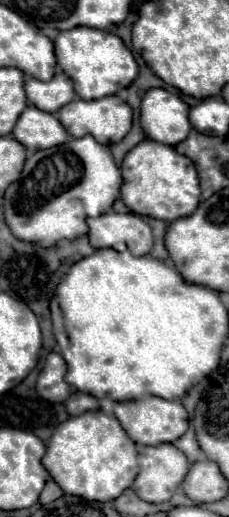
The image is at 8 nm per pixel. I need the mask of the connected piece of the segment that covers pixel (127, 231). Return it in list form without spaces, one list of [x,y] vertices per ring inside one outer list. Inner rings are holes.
[[[108,211],[96,219],[88,219],[88,227],[88,239],[94,249],[128,249],[132,255],[148,255],[152,249],[150,225],[140,215]]]

